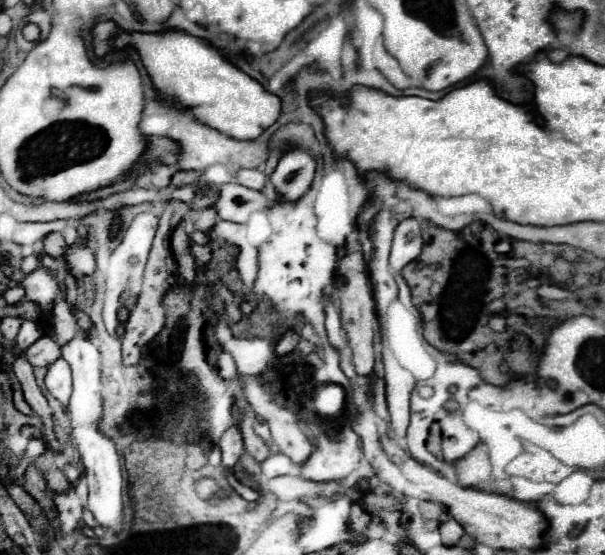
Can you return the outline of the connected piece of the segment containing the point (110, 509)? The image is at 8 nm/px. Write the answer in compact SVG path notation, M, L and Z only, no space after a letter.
M78 331L78 335L72 341L62 345L62 357L72 367L74 377L74 391L70 397L70 425L72 437L76 439L78 453L84 463L84 477L88 481L88 509L104 529L118 535L124 529L122 463L116 443L100 431L104 411L100 393L100 353L88 335L84 331Z

